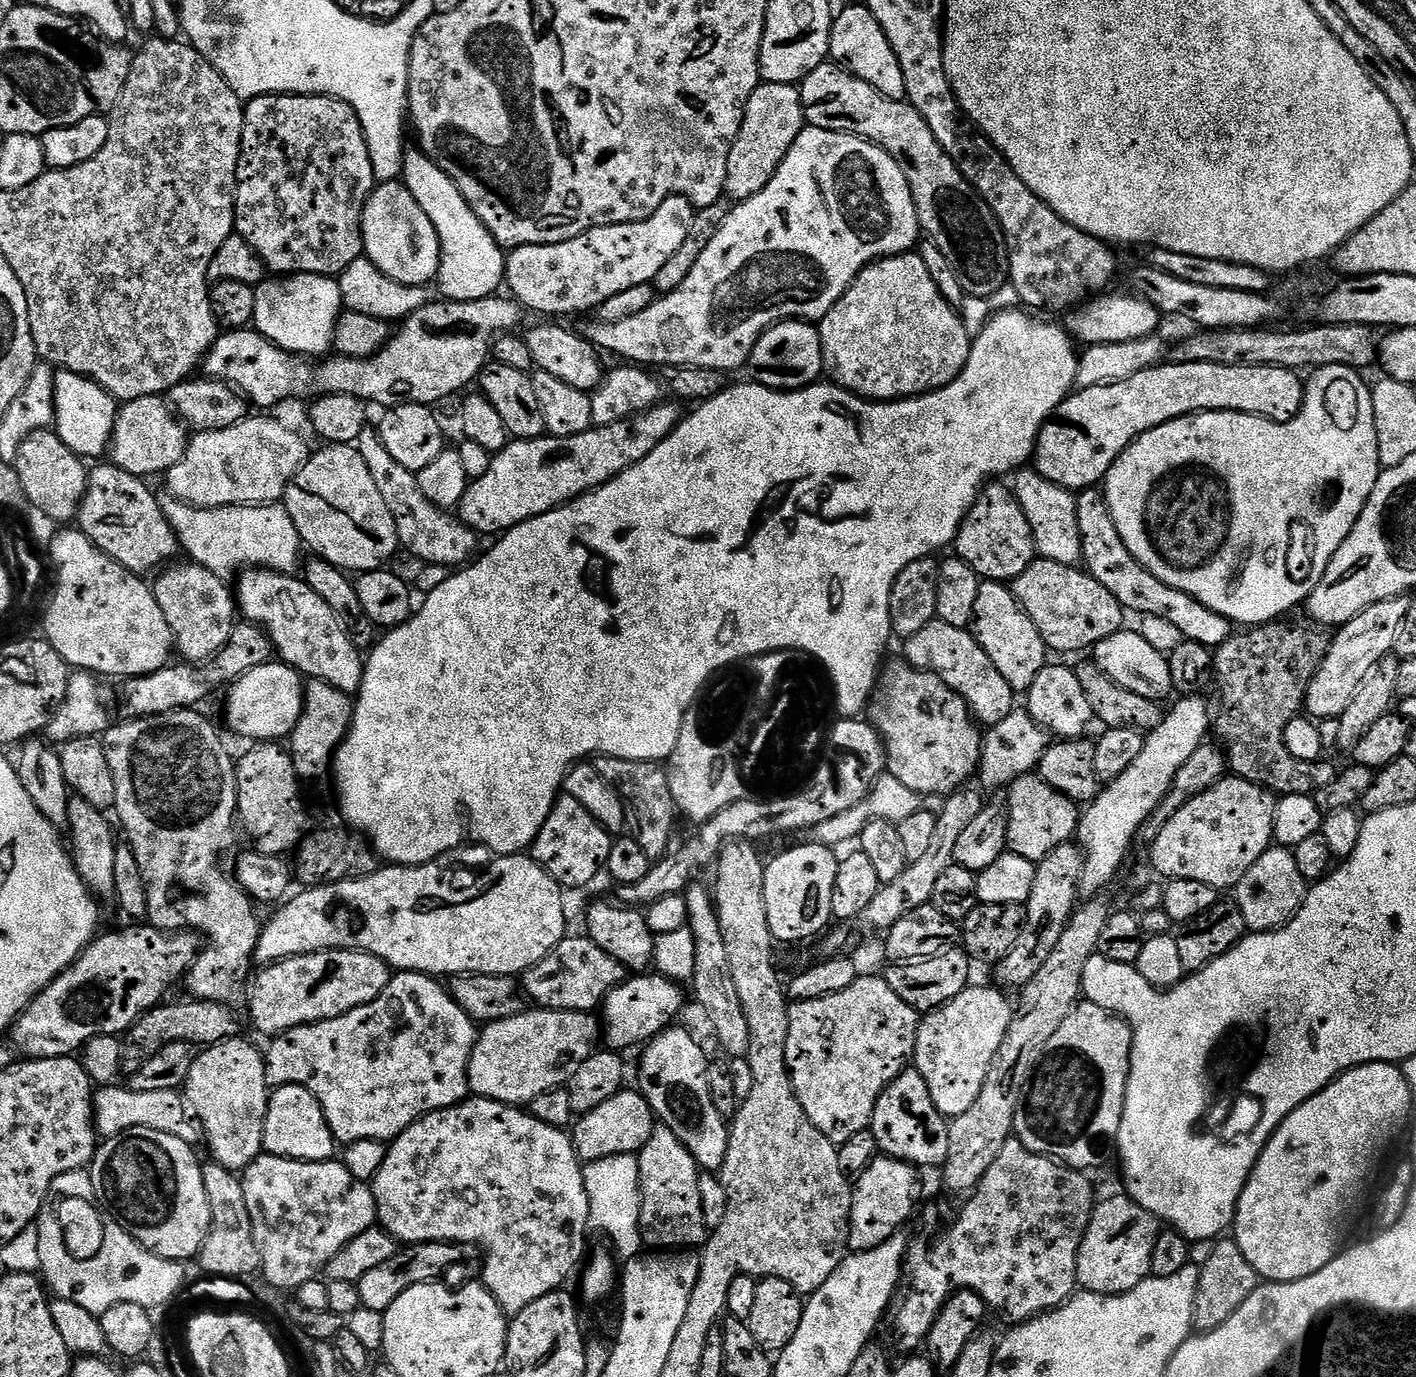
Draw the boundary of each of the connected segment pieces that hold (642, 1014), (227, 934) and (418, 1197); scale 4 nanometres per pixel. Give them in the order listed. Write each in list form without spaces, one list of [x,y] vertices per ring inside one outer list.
[[[636,974],[631,978],[625,979],[614,990],[610,990],[610,994],[605,998],[602,1005],[602,1036],[606,1041],[607,1047],[612,1050],[625,1050],[624,1048],[632,1048],[643,1046],[649,1040],[653,1040],[659,1032],[663,1032],[665,1028],[673,1023],[672,1020],[680,1012],[680,1007],[684,1004],[684,996],[679,992],[677,981],[668,980],[665,976],[659,974]]]
[[[179,708],[166,714],[157,716],[147,716],[137,720],[125,719],[124,724],[113,723],[102,737],[102,743],[106,750],[106,762],[110,762],[110,774],[114,774],[114,790],[116,791],[115,815],[120,815],[120,824],[124,827],[126,843],[134,850],[134,858],[138,858],[138,870],[142,870],[142,882],[146,882],[146,898],[148,899],[147,923],[156,928],[159,932],[174,933],[195,932],[208,935],[207,943],[203,945],[202,951],[188,970],[186,985],[188,984],[189,997],[197,1000],[209,1000],[219,1004],[236,1006],[240,1000],[240,995],[245,995],[246,985],[250,980],[250,973],[254,968],[254,957],[262,920],[256,917],[257,905],[235,879],[230,878],[220,869],[220,859],[224,852],[228,852],[236,844],[236,828],[238,832],[238,813],[236,810],[236,760],[228,753],[228,748],[224,745],[224,740],[220,737],[220,732],[200,713],[196,708]]]
[[[469,1098],[460,1104],[443,1108],[437,1112],[428,1112],[415,1120],[401,1136],[388,1144],[386,1162],[382,1162],[382,1170],[370,1182],[374,1202],[376,1203],[376,1219],[379,1227],[385,1228],[401,1245],[425,1244],[426,1242],[446,1242],[447,1244],[480,1244],[484,1251],[484,1277],[482,1283],[489,1294],[496,1299],[505,1316],[511,1318],[526,1310],[530,1302],[538,1302],[538,1298],[546,1298],[546,1294],[561,1291],[564,1284],[572,1276],[572,1271],[581,1267],[584,1256],[584,1235],[590,1232],[590,1198],[586,1194],[586,1182],[582,1161],[576,1147],[572,1144],[571,1135],[563,1128],[546,1126],[546,1122],[538,1122],[531,1111],[515,1104],[503,1104],[497,1100]]]

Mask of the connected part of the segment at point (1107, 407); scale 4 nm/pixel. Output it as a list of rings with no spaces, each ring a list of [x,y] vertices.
[[[1161,362],[1155,368],[1147,368],[1134,378],[1117,384],[1103,384],[1093,388],[1073,391],[1060,403],[1051,420],[1036,439],[1034,467],[1047,480],[1069,490],[1095,488],[1108,475],[1110,466],[1142,434],[1154,430],[1171,420],[1192,416],[1195,412],[1241,412],[1247,416],[1261,416],[1276,424],[1290,422],[1304,405],[1305,381],[1301,373],[1278,366],[1226,366],[1214,362],[1190,362],[1174,364]]]

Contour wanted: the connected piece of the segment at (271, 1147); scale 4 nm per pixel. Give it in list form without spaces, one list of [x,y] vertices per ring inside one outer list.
[[[287,1084],[286,1086],[282,1086],[281,1088],[275,1089],[269,1095],[268,1098],[268,1109],[266,1110],[266,1122],[264,1123],[264,1146],[263,1151],[270,1156],[281,1156],[282,1158],[286,1158],[287,1160],[305,1160],[306,1162],[328,1162],[333,1159],[332,1156],[335,1154],[337,1148],[338,1152],[338,1141],[332,1137],[332,1131],[330,1130],[330,1126],[326,1122],[326,1114],[324,1113],[324,1107],[318,1102],[318,1098],[314,1098],[314,1094],[310,1094],[310,1090],[306,1090],[302,1086],[298,1086],[297,1084]]]

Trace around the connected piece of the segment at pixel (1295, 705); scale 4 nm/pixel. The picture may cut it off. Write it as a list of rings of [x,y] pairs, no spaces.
[[[1273,622],[1270,624],[1261,624],[1253,627],[1251,630],[1244,630],[1241,634],[1234,634],[1226,642],[1222,642],[1222,646],[1215,649],[1214,652],[1214,684],[1218,689],[1220,687],[1220,709],[1214,712],[1214,732],[1224,739],[1223,747],[1228,754],[1228,762],[1231,771],[1239,776],[1242,780],[1249,780],[1258,786],[1268,789],[1273,794],[1279,794],[1281,797],[1288,795],[1304,795],[1315,797],[1318,790],[1322,790],[1322,786],[1330,786],[1330,782],[1334,782],[1338,775],[1338,768],[1332,764],[1327,764],[1324,758],[1319,760],[1311,760],[1310,762],[1302,762],[1298,758],[1294,758],[1294,754],[1290,754],[1290,750],[1286,750],[1286,726],[1290,726],[1290,722],[1295,716],[1301,715],[1305,711],[1304,699],[1308,693],[1310,682],[1314,678],[1314,674],[1318,670],[1318,666],[1322,666],[1322,662],[1328,653],[1328,647],[1332,645],[1332,636],[1327,627],[1321,626],[1315,622],[1307,622],[1308,624],[1284,624],[1285,622]]]

